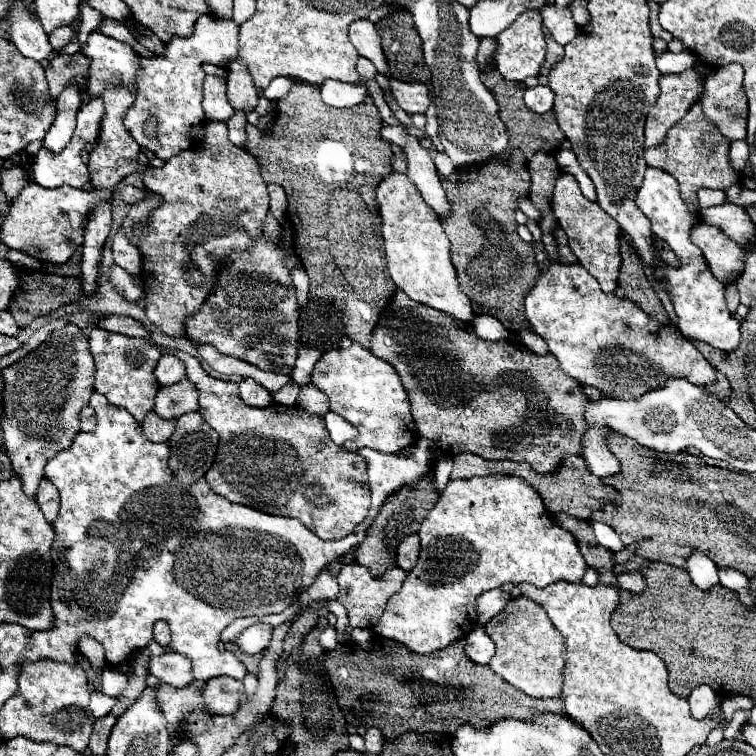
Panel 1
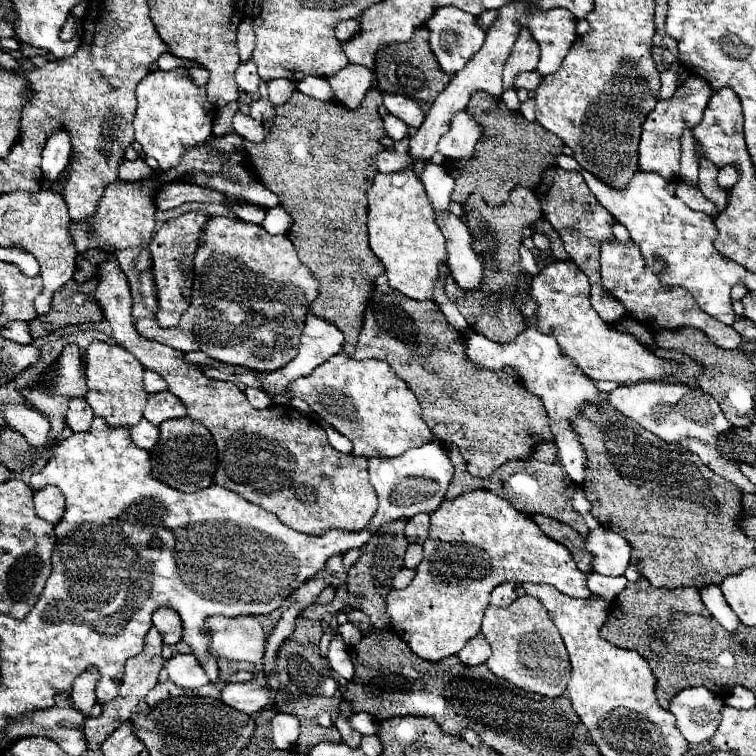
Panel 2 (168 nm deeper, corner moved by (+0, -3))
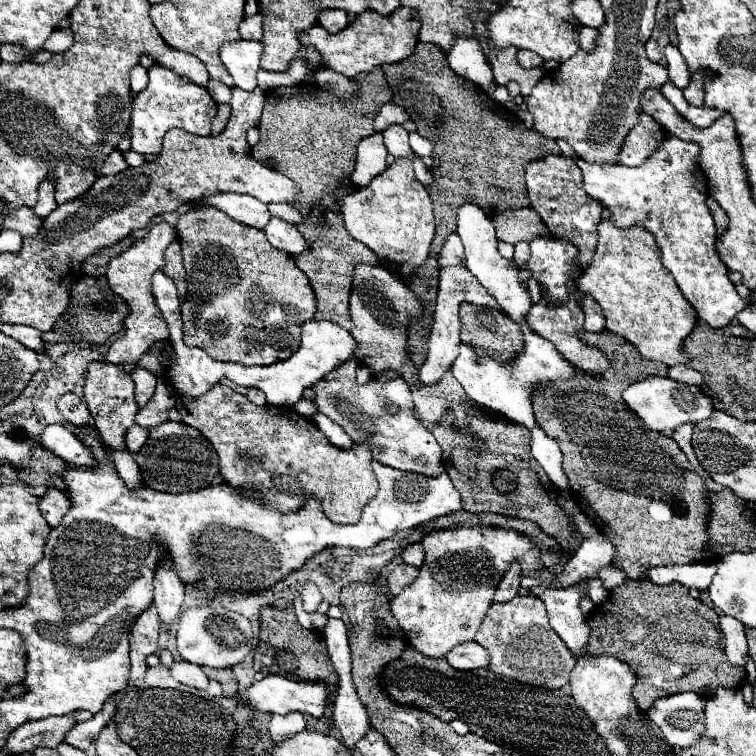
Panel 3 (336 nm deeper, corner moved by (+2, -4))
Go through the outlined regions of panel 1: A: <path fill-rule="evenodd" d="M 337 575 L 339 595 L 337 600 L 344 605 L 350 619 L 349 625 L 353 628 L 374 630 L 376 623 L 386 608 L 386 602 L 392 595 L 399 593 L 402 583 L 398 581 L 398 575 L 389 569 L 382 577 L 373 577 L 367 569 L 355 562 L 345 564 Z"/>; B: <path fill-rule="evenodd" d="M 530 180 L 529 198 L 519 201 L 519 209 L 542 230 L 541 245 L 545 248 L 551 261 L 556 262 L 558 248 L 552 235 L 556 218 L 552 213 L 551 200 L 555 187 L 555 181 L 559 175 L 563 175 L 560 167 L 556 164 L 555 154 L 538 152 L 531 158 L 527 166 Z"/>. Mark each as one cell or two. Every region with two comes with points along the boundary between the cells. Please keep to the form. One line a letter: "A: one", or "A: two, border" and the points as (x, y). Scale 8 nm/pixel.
A: one
B: two, border (529, 197), (529, 200), (541, 216), (540, 225)

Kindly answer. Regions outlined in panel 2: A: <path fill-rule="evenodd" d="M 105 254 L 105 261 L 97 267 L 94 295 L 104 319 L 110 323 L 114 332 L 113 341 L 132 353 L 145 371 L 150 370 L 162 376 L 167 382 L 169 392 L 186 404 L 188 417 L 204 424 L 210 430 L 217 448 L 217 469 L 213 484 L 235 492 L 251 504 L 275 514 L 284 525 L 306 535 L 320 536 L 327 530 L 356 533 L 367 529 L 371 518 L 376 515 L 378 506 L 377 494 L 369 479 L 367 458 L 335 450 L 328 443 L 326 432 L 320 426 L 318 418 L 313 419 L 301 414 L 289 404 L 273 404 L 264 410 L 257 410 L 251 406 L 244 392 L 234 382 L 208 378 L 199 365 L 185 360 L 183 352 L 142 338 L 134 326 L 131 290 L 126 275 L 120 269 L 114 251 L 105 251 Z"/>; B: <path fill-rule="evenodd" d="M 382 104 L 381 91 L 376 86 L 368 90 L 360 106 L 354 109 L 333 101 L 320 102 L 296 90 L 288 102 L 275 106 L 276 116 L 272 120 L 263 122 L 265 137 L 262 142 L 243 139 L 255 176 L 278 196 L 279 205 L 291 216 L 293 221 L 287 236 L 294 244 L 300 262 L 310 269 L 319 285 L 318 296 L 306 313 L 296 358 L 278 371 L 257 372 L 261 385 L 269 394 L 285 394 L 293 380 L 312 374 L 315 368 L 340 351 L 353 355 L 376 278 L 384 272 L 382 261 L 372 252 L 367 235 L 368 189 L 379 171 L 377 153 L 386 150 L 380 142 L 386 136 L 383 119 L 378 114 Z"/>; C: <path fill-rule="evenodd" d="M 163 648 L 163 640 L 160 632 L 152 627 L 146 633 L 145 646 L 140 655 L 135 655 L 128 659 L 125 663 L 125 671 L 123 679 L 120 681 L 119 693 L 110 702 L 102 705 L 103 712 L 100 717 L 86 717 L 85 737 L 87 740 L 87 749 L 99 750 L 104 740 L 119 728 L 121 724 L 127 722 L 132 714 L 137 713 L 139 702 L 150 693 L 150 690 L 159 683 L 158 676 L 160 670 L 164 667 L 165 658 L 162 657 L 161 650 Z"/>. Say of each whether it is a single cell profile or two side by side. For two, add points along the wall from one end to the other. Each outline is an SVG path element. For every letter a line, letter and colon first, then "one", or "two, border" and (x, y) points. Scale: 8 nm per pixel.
A: one
B: two, border (310, 308), (319, 318), (332, 323), (341, 332), (344, 339), (341, 350)
C: one

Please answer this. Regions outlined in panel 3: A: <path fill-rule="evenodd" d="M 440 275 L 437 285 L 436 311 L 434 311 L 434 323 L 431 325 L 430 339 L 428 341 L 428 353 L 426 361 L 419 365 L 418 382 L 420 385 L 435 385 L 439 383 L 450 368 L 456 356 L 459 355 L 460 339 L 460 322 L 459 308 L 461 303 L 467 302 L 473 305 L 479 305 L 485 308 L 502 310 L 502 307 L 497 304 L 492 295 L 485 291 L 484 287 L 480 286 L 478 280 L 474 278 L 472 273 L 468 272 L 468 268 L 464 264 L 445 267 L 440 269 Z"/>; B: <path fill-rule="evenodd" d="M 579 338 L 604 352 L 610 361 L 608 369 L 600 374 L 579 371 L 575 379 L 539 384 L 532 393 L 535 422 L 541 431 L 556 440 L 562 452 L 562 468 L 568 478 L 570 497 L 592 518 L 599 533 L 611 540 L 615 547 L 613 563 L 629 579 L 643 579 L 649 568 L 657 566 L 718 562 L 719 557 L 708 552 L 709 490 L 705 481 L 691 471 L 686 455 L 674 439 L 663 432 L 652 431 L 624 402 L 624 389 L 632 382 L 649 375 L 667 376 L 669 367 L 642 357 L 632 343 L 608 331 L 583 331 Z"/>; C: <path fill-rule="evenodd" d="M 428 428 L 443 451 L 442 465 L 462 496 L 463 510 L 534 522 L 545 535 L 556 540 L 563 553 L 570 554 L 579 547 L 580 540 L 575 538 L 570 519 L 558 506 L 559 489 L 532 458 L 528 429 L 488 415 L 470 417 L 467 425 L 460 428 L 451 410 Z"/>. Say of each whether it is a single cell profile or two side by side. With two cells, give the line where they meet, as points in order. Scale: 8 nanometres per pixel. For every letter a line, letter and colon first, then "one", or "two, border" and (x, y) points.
A: one
B: one
C: one

